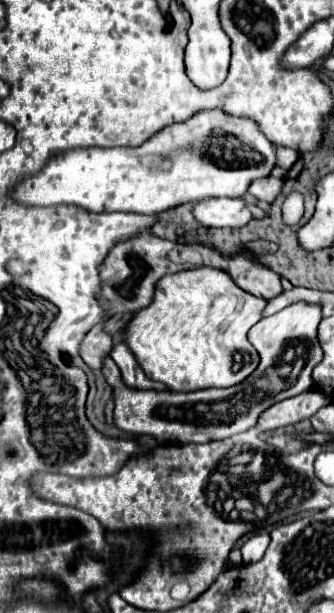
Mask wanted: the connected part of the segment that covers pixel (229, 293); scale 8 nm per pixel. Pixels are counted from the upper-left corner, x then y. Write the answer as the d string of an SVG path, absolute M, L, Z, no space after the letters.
M188 269L156 283L152 305L132 315L124 341L138 357L146 377L164 383L170 391L232 387L258 367L260 357L246 335L262 317L266 303L240 289L222 269Z

